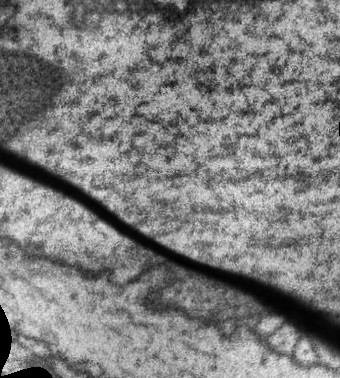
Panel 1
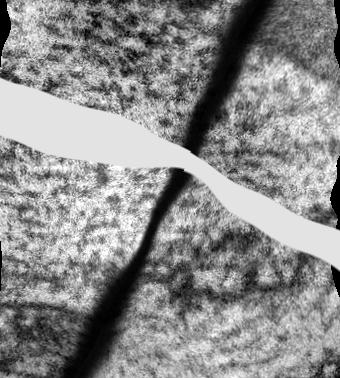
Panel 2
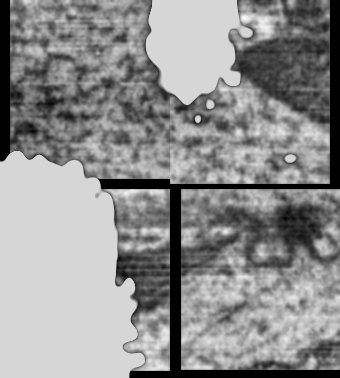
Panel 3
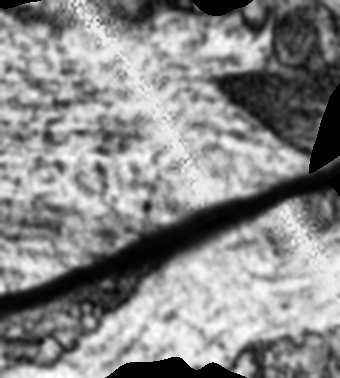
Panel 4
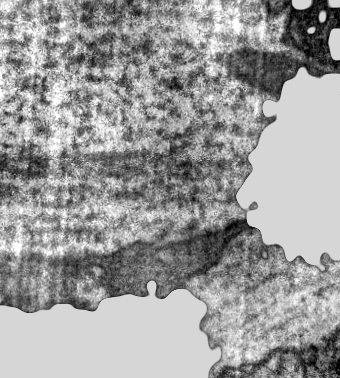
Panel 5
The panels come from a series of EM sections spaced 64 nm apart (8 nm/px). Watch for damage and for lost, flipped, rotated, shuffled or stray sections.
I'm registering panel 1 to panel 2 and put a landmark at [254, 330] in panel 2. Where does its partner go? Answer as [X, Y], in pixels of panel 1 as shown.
[63, 290]

